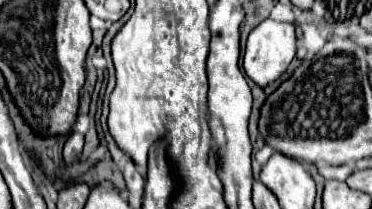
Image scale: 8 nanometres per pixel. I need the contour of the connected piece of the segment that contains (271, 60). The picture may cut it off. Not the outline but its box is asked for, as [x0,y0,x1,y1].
[243,18,297,86]

